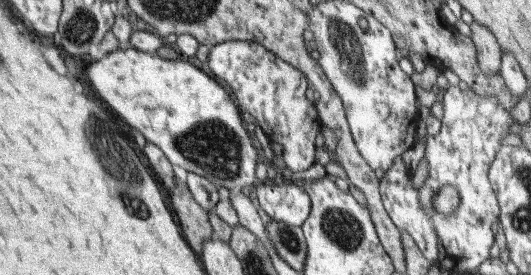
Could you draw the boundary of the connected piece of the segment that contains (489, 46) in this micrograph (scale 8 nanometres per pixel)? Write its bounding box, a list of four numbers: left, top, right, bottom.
[470,22,502,75]

